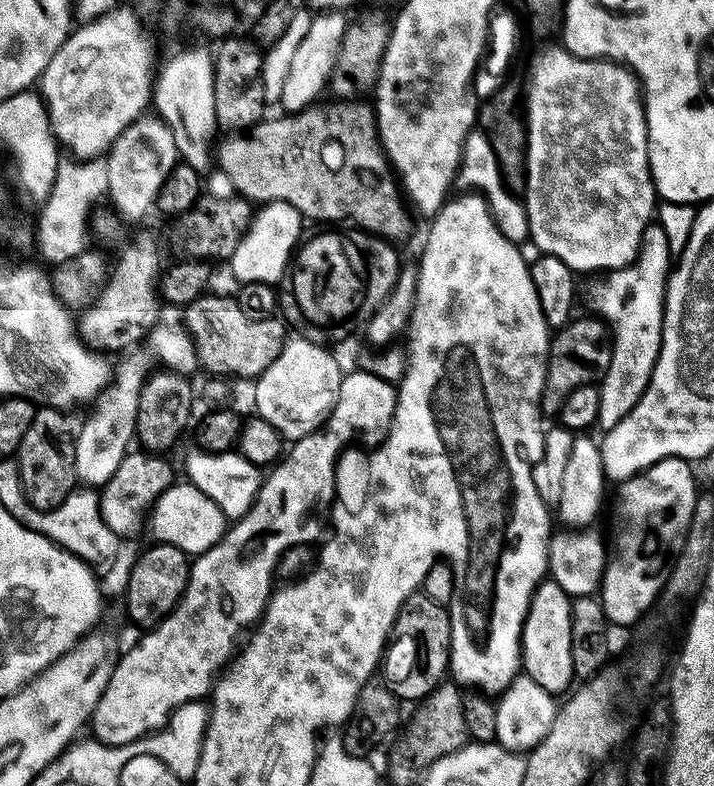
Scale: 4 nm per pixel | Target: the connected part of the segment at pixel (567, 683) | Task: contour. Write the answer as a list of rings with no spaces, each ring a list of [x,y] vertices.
[[[545,579],[532,595],[532,604],[528,607],[528,616],[524,620],[522,668],[531,680],[538,682],[538,686],[553,694],[564,691],[567,693],[573,687],[572,680],[574,681],[576,676],[572,657],[571,625],[572,600],[555,580]]]

